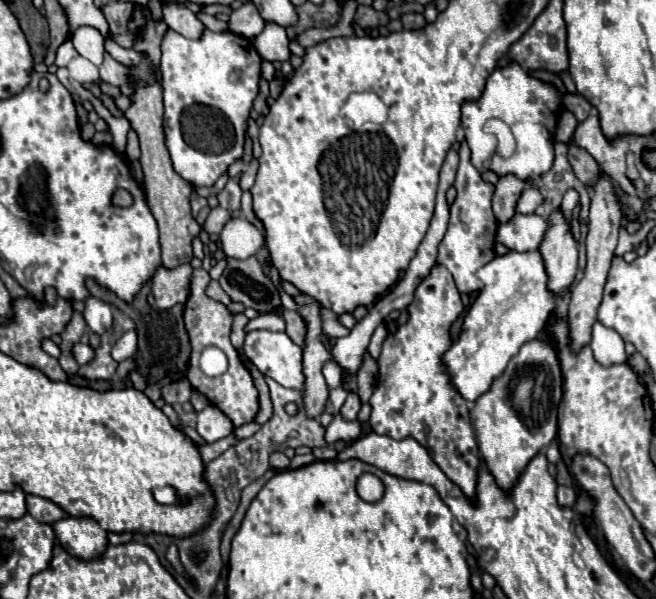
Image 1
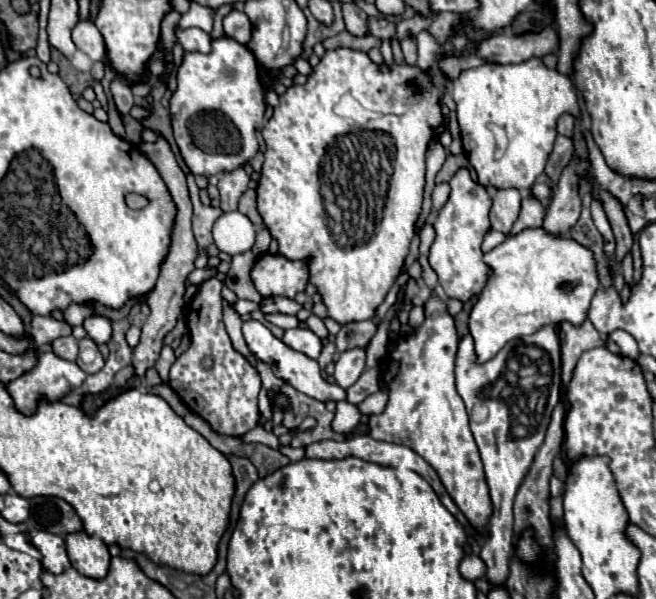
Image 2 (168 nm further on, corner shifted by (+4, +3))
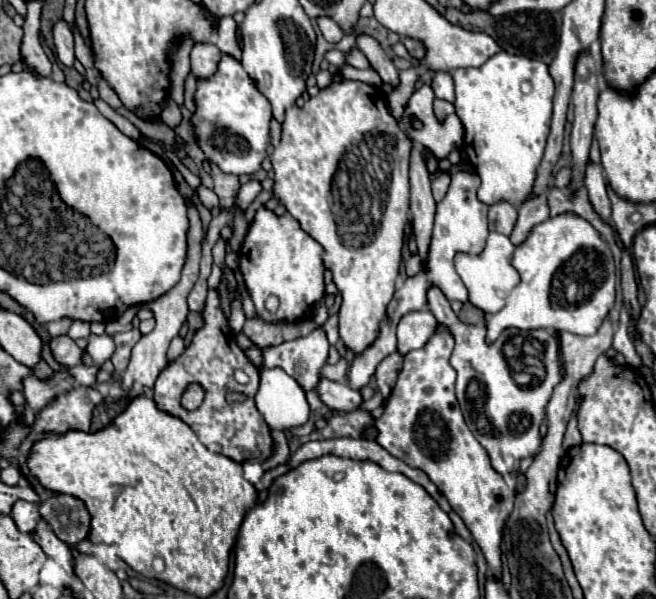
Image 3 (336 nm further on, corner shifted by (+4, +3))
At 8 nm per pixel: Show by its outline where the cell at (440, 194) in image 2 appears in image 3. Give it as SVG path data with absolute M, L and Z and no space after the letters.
M442 173L438 175L434 181L432 181L432 193L434 193L434 201L440 203L448 191L448 185L450 185L450 175Z

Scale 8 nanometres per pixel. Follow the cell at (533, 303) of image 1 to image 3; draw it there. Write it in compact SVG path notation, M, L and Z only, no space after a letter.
M564 213L564 215L550 217L550 219L546 219L544 223L534 225L532 231L530 231L530 235L526 237L526 241L520 243L520 245L516 245L510 263L512 263L512 267L518 271L520 283L518 283L518 287L516 287L510 295L504 295L504 307L502 307L500 311L496 311L496 313L486 313L486 315L484 315L484 323L486 323L486 343L488 343L488 345L492 345L492 343L500 337L500 333L502 333L504 329L508 329L508 327L516 327L516 329L524 329L524 331L532 331L532 329L554 329L554 331L558 331L558 333L560 333L560 331L570 331L570 333L576 333L576 335L594 335L594 333L598 331L602 319L608 315L608 311L610 311L612 305L614 305L614 297L616 297L616 291L614 291L616 273L614 273L612 253L610 253L608 245L604 243L604 239L598 235L598 231L596 231L588 221L584 221L582 217L576 217L576 215L572 215L572 213Z

